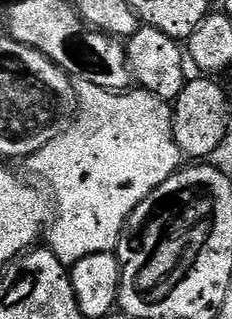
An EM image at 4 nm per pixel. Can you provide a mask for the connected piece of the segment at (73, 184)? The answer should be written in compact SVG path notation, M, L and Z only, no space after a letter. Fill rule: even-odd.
M80 79L74 80L73 89L77 93L73 124L31 158L32 164L37 164L38 171L49 180L49 189L57 200L57 218L54 221L52 218L48 226L47 245L66 267L79 263L79 259L87 259L87 255L114 252L131 211L183 165L182 151L173 138L173 126L166 123L166 110L164 113L153 109L152 96L141 91L111 93Z

